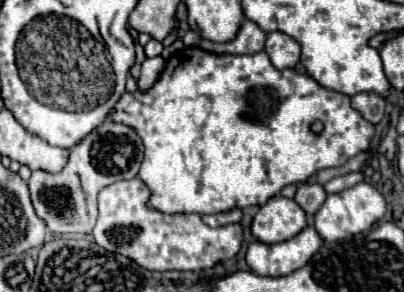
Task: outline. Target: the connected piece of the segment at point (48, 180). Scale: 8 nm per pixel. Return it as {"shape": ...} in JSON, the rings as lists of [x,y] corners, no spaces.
{"shape":[[[106,119],[102,125],[90,131],[78,145],[72,147],[70,161],[60,173],[56,175],[46,171],[32,173],[28,187],[36,215],[46,223],[48,231],[54,235],[64,233],[90,235],[98,217],[96,209],[98,191],[110,183],[136,177],[142,157],[144,147],[134,129]]]}

